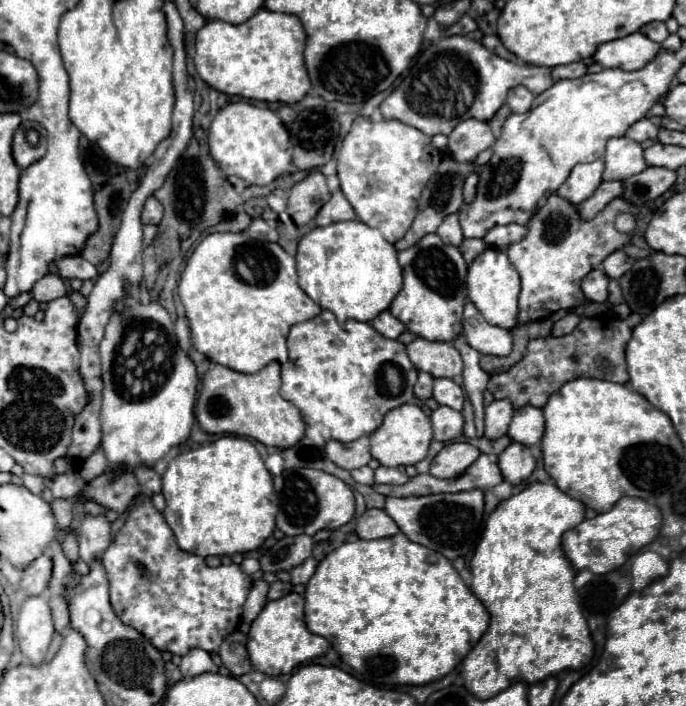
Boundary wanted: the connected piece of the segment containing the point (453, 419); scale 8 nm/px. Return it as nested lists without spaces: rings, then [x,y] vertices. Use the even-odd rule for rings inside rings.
[[[439,407],[431,413],[433,423],[433,439],[441,443],[449,443],[463,433],[463,415],[453,411],[451,407]]]

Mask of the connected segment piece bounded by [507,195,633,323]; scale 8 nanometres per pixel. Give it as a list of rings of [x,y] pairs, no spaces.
[[[551,195],[545,203],[545,207],[541,207],[529,221],[529,233],[523,241],[513,243],[507,249],[509,261],[513,263],[513,267],[519,271],[521,277],[521,295],[519,295],[519,323],[529,323],[529,321],[539,321],[549,317],[551,313],[559,311],[559,309],[575,309],[579,305],[585,303],[585,295],[581,291],[581,279],[593,271],[599,269],[603,259],[607,255],[611,255],[613,251],[621,249],[623,245],[629,243],[631,235],[619,233],[613,225],[617,213],[621,211],[633,211],[633,205],[629,205],[623,199],[613,199],[595,219],[591,221],[579,221],[577,215],[577,207],[557,195]]]

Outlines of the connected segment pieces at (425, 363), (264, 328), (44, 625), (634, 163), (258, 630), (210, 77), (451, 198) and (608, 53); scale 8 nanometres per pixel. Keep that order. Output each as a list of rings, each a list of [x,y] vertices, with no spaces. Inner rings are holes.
[[[417,337],[407,345],[407,355],[419,371],[425,371],[433,377],[459,379],[463,373],[461,355],[451,343],[431,343]]]
[[[247,231],[207,235],[197,245],[197,249],[189,257],[181,273],[179,297],[185,307],[195,349],[207,355],[207,359],[239,373],[257,373],[271,361],[286,363],[289,358],[285,341],[287,341],[289,329],[295,323],[303,323],[321,313],[321,307],[313,303],[297,285],[295,257],[287,255],[283,247],[277,243],[253,241],[247,235]],[[253,247],[267,247],[267,257],[263,257]]]
[[[29,597],[21,607],[15,635],[21,653],[31,665],[43,663],[53,633],[55,629],[47,601],[43,597]]]
[[[627,137],[607,141],[603,181],[625,181],[647,167],[643,159],[643,147]]]
[[[289,593],[277,601],[269,601],[259,617],[251,623],[247,653],[253,667],[265,675],[289,675],[297,665],[307,663],[315,657],[321,657],[329,649],[329,641],[321,635],[309,633],[303,619],[305,599],[297,593]]]
[[[259,9],[249,21],[231,25],[225,21],[207,21],[199,31],[197,53],[193,57],[199,77],[213,89],[267,103],[299,103],[311,89],[303,61],[305,31],[295,15]]]
[[[447,157],[447,159],[441,161],[437,173],[429,179],[427,187],[425,187],[423,193],[421,193],[419,213],[417,213],[417,217],[415,217],[411,229],[405,233],[403,239],[397,241],[397,247],[395,247],[397,251],[403,251],[403,249],[407,249],[407,247],[413,247],[413,245],[415,245],[419,239],[423,239],[425,235],[435,233],[437,227],[439,227],[439,223],[443,223],[443,219],[445,219],[447,215],[453,215],[453,213],[459,211],[459,207],[463,205],[463,197],[461,197],[461,193],[463,193],[463,181],[465,181],[465,177],[467,177],[473,169],[475,169],[473,163],[457,163],[457,161],[453,161],[451,157]]]
[[[631,33],[623,39],[607,41],[599,45],[599,49],[593,55],[593,61],[597,61],[603,67],[615,67],[623,71],[637,71],[643,69],[655,55],[659,55],[661,45],[651,41],[643,33]]]

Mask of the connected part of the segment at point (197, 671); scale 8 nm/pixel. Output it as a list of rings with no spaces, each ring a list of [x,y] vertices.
[[[191,649],[181,665],[179,665],[183,677],[195,677],[195,675],[201,675],[201,673],[207,673],[213,669],[213,661],[211,661],[211,655],[203,649]]]

